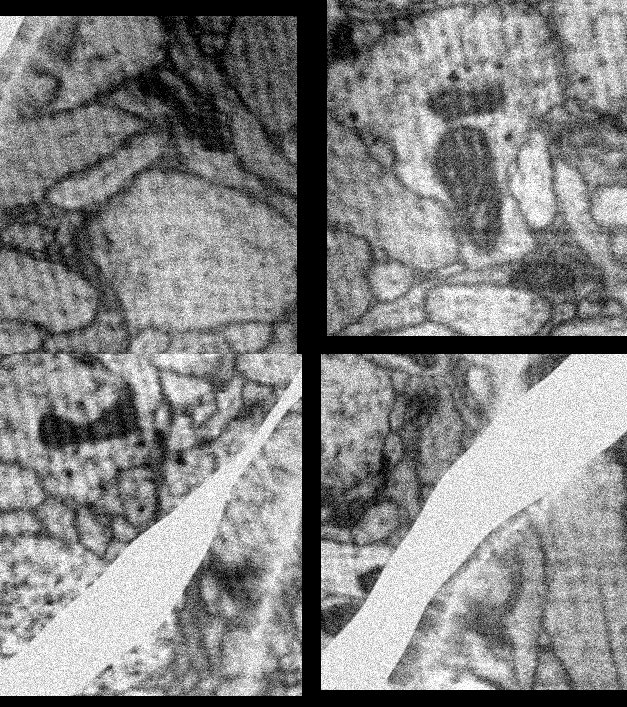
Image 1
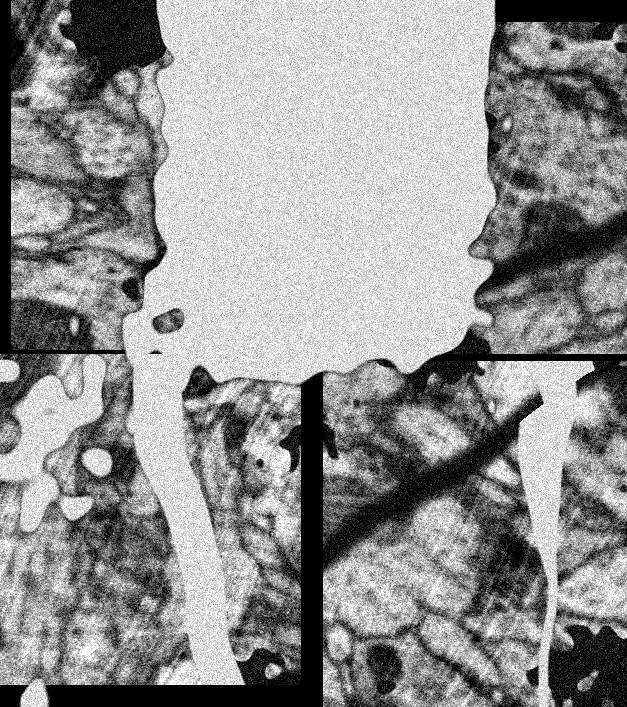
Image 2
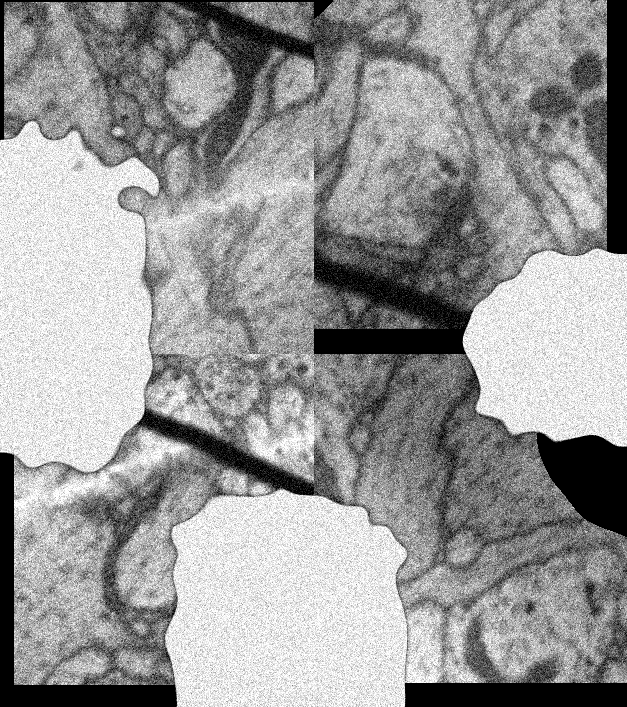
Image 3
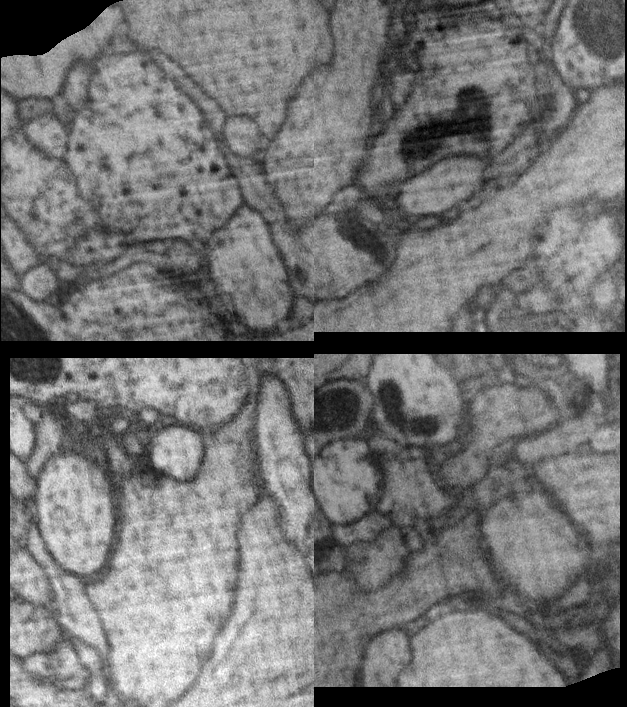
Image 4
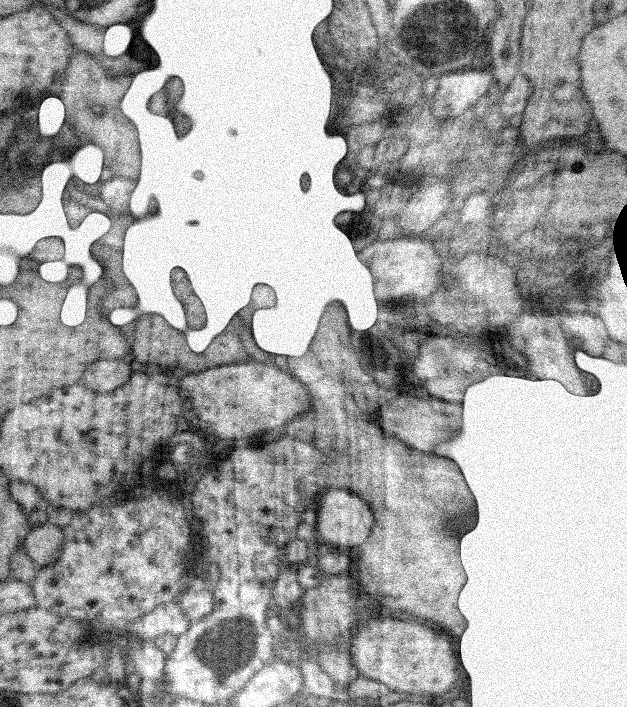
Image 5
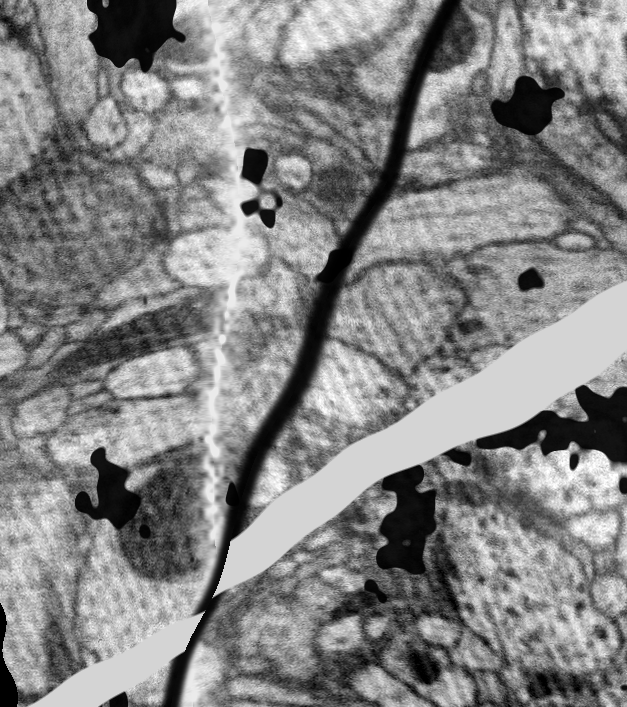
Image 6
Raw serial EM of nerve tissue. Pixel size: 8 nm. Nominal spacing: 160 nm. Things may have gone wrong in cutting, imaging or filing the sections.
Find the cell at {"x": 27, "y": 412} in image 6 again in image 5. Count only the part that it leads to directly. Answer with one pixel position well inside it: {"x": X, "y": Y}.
{"x": 539, "y": 339}

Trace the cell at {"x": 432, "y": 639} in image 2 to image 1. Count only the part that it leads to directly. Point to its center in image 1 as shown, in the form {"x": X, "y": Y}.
{"x": 144, "y": 348}

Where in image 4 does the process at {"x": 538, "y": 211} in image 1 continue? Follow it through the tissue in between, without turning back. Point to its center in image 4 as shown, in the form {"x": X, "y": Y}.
{"x": 437, "y": 190}

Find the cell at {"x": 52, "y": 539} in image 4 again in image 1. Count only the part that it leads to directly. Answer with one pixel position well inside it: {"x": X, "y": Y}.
{"x": 3, "y": 284}

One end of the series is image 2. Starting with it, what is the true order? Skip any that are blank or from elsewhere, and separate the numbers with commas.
2, 1, 3, 4, 5, 6

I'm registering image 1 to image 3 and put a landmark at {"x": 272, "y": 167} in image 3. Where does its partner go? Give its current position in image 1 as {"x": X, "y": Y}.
{"x": 127, "y": 148}

